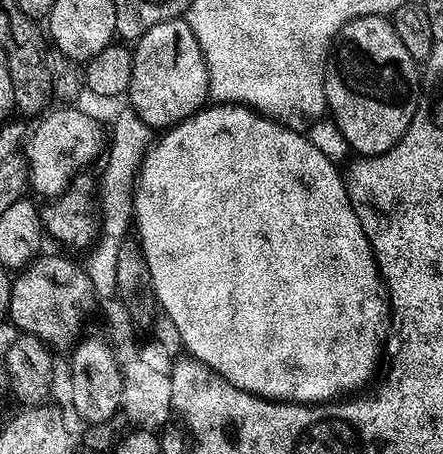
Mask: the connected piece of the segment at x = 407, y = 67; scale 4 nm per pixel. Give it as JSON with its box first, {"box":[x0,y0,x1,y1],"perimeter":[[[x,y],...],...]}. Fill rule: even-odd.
{"box":[325,16,423,156],"perimeter":[[[360,16],[339,30],[325,63],[325,106],[328,115],[343,130],[350,149],[362,156],[378,156],[391,150],[403,138],[417,109],[423,87],[418,61],[407,54],[407,46],[395,34],[392,19],[383,16]]]}

